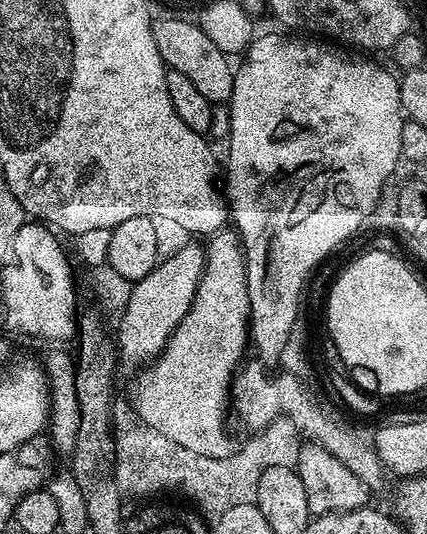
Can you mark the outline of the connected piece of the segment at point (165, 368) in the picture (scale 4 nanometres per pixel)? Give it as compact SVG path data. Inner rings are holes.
M237 228L222 229L209 241L205 248L206 272L198 284L192 307L170 342L139 379L136 394L141 398L142 416L150 424L198 453L218 457L230 449L218 426L222 421L223 398L232 394L232 378L247 356L246 349L248 353L250 300L246 258Z

